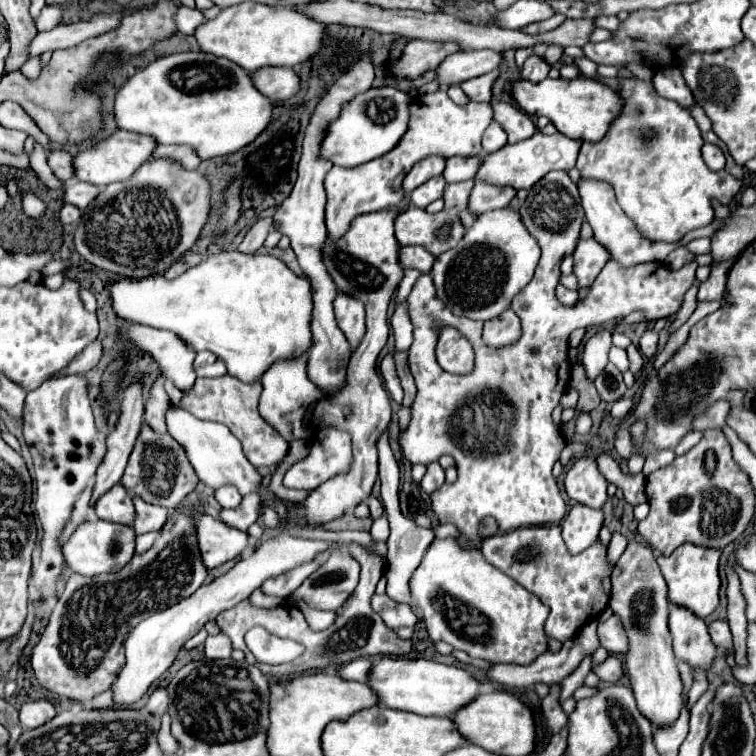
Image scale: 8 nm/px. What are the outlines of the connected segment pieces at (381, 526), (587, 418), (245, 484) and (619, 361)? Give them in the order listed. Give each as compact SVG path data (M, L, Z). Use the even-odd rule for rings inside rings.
M385 514L374 520L370 529L370 534L376 541L386 541L388 539L390 530Z
M588 412L579 413L575 431L581 435L587 435L590 433L592 427L592 419Z
M167 409L167 431L173 435L173 439L177 439L179 445L185 447L191 465L195 467L201 483L219 489L223 485L233 485L239 489L239 493L245 497L253 491L261 489L263 477L259 475L259 471L247 461L247 457L241 451L241 443L239 439L221 423L215 421L203 421L193 417L187 411L181 409Z
M611 347L611 351L609 351L609 361L611 361L621 373L627 371L627 367L629 367L627 353L625 353L625 349L621 349L621 347Z

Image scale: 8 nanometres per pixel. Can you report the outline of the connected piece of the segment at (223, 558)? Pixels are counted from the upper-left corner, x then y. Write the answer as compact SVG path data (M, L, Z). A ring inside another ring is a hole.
M211 515L199 517L197 537L199 537L199 549L203 555L203 563L209 569L215 569L215 567L239 557L247 549L251 549L249 535L245 531L229 527L227 523L223 523Z

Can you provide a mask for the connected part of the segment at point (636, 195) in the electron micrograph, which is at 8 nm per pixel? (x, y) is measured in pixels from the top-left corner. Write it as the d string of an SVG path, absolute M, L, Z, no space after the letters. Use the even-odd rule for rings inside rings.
M621 79L621 93L625 97L625 107L619 119L615 119L615 125L611 125L611 131L599 143L581 145L577 169L583 177L597 177L613 185L617 203L635 223L637 231L643 237L647 237L649 241L677 243L685 233L709 225L715 213L711 207L711 199L729 205L741 191L743 179L735 179L727 171L711 171L705 165L701 157L703 137L695 119L679 103L657 95L651 83L637 79Z

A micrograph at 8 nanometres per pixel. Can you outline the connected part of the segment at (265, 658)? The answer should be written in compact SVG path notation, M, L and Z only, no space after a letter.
M253 627L245 635L245 643L253 657L261 663L289 663L303 653L303 647L291 639L271 635L263 627Z

